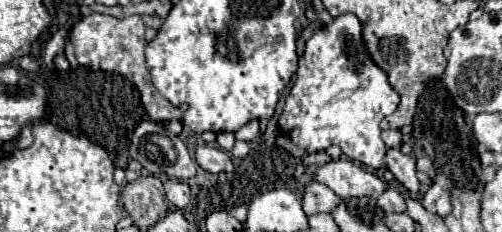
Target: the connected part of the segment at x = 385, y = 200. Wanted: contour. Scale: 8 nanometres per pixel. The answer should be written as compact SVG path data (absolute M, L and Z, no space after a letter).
M390 188L386 190L380 198L378 198L378 206L386 212L386 214L392 214L392 212L406 212L406 204L404 204L404 196Z

